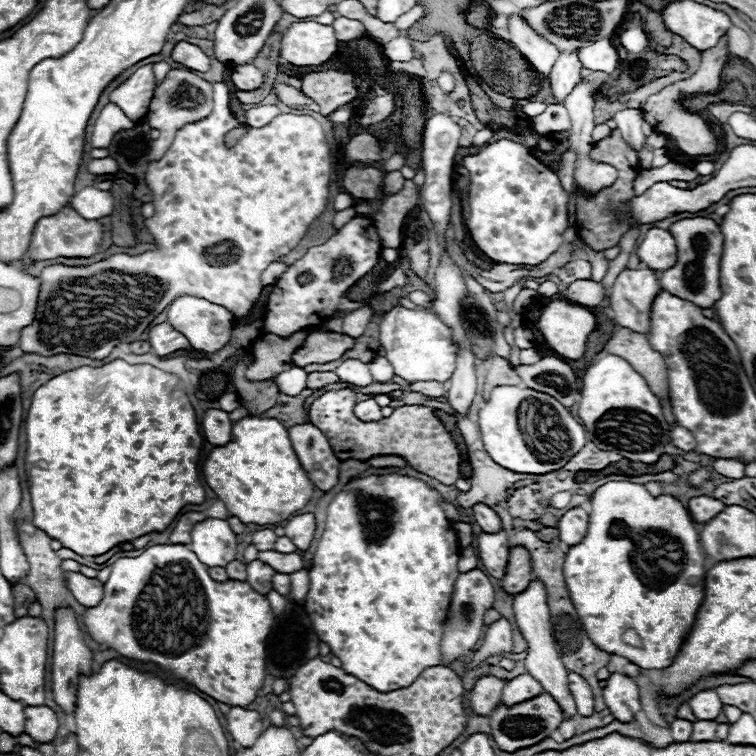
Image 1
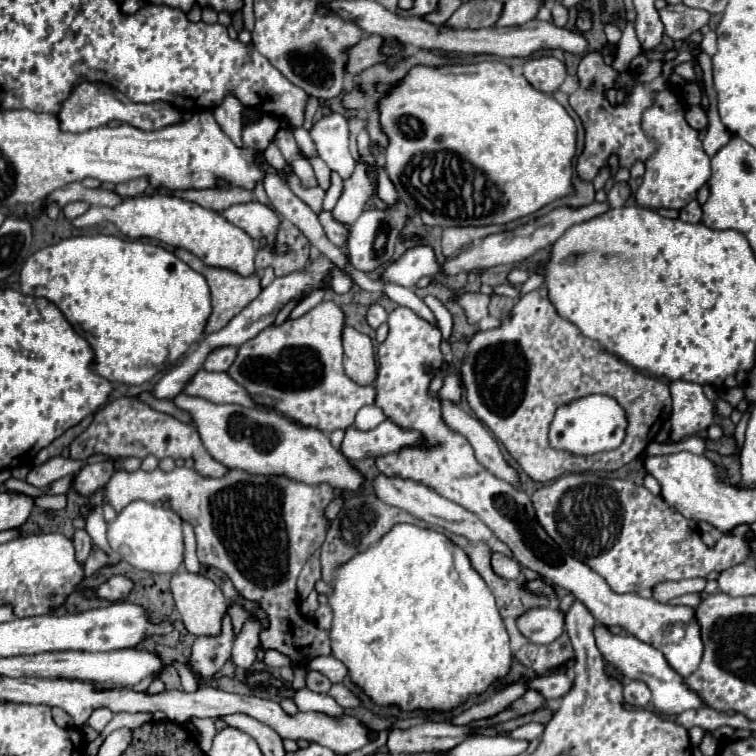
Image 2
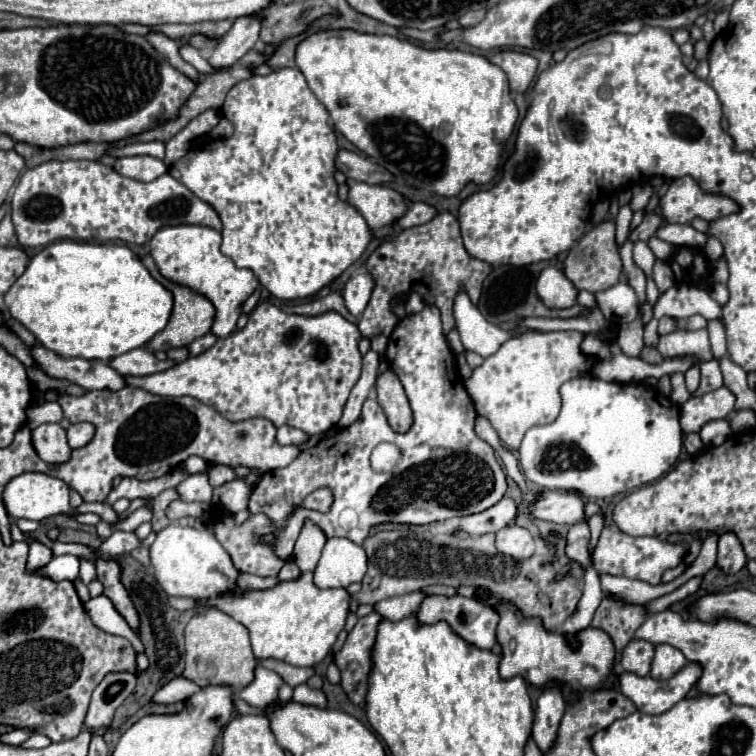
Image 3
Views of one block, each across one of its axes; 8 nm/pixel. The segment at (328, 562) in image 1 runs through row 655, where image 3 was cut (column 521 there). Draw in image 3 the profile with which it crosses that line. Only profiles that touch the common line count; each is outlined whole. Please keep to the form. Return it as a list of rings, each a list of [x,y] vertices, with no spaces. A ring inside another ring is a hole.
[[[528,330],[516,338],[506,340],[496,354],[486,358],[482,366],[474,368],[472,376],[464,380],[466,392],[470,394],[474,408],[484,416],[504,446],[514,452],[526,430],[538,424],[550,424],[558,418],[562,398],[560,386],[572,378],[584,378],[592,372],[596,356],[582,352],[582,332],[538,332]]]

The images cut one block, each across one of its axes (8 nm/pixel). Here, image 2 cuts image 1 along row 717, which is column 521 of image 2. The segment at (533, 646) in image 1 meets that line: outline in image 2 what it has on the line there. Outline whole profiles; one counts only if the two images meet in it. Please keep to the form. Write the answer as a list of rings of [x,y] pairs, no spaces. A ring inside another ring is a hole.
[[[498,552],[492,554],[492,568],[498,576],[508,578],[508,580],[516,580],[522,574],[522,566],[514,558],[498,554]]]

